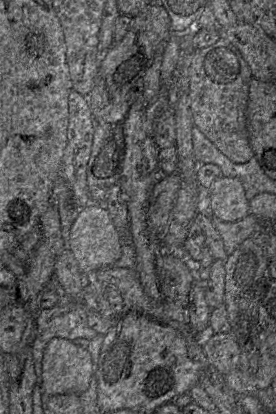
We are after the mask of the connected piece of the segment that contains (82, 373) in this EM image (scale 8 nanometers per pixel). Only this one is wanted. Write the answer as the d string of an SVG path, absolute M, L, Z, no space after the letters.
M53 338L44 350L42 390L48 395L79 395L88 389L96 370L87 348L65 338Z

